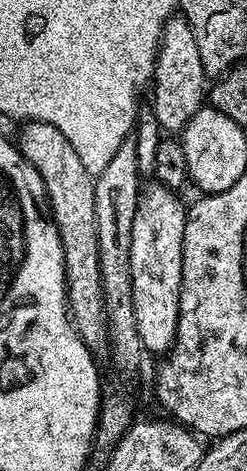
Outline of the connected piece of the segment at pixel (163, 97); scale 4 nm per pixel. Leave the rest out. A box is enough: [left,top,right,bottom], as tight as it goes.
[150,16,206,131]

